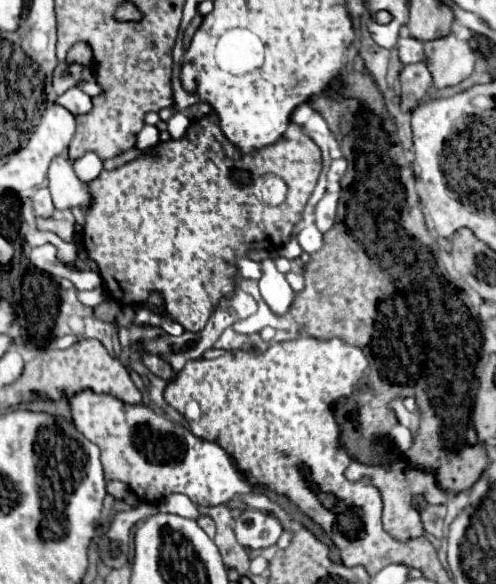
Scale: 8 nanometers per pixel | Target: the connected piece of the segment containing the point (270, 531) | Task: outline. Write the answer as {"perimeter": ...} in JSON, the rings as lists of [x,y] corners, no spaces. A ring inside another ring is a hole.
{"perimeter":[[[246,509],[238,519],[236,519],[236,539],[242,547],[250,549],[262,549],[270,547],[278,541],[282,533],[282,523],[278,517],[256,511],[256,509]]]}

